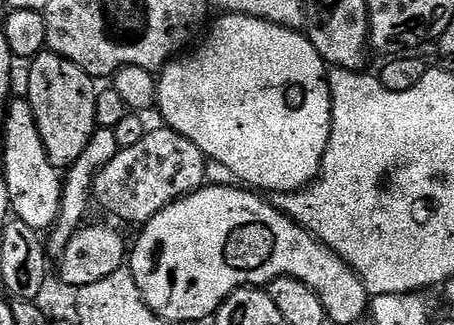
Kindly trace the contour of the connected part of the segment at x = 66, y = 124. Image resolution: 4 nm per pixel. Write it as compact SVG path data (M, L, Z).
M42 52L28 63L29 94L27 100L43 136L43 148L47 148L47 160L57 170L64 171L83 156L83 146L89 143L94 130L98 129L95 116L95 100L99 93L98 83L92 74L79 68L71 60L52 52Z

